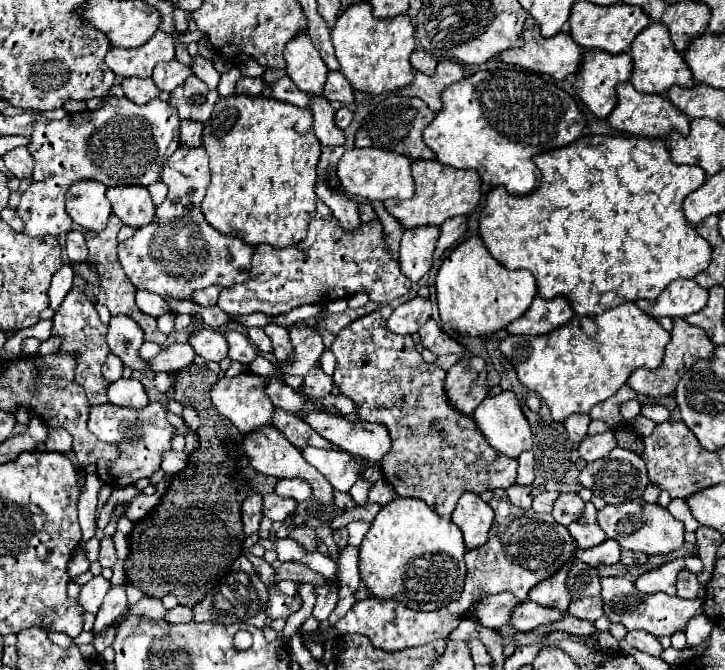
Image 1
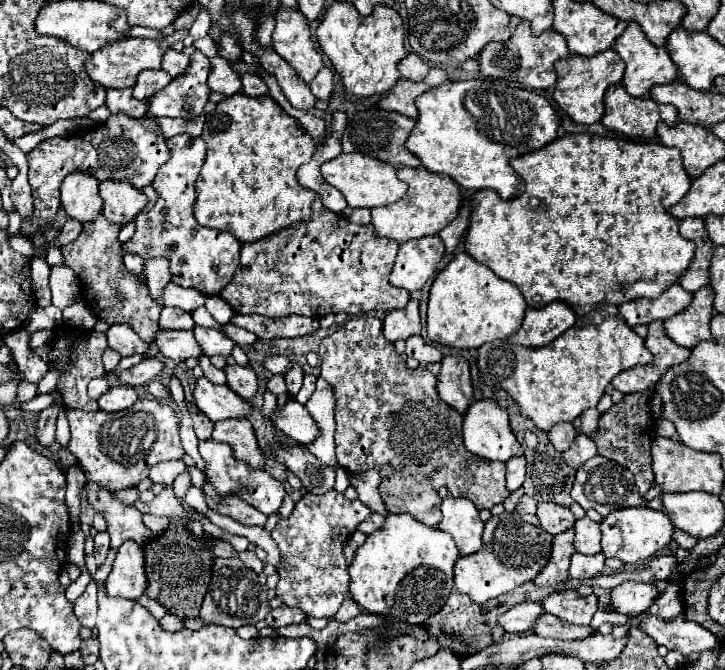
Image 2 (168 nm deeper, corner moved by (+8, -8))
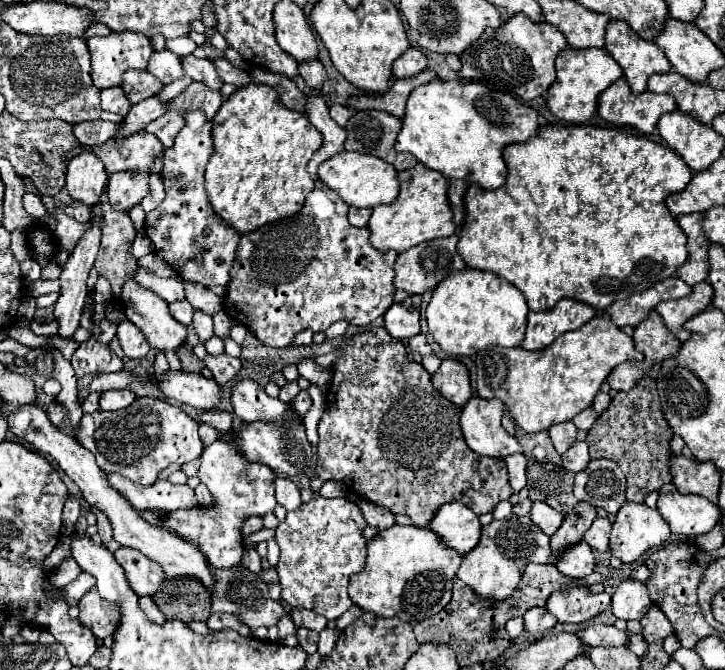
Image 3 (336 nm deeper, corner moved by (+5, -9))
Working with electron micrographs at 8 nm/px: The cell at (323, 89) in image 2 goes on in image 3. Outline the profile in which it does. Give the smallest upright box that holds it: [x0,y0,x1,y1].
[300,61,328,89]

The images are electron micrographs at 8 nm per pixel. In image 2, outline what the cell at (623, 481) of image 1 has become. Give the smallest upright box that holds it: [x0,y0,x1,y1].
[571,456,647,516]

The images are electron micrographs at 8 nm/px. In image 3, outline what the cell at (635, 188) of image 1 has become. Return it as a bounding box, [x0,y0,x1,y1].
[458,125,692,313]

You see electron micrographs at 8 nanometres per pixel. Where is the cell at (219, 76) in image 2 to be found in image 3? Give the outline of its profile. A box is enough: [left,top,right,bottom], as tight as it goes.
[182,55,224,91]

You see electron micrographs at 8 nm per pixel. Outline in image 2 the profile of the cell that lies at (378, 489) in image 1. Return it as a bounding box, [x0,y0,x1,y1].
[271,490,371,618]

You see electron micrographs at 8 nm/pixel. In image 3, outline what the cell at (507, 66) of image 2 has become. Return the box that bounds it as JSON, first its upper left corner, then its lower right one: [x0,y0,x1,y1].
[462,13,566,101]

